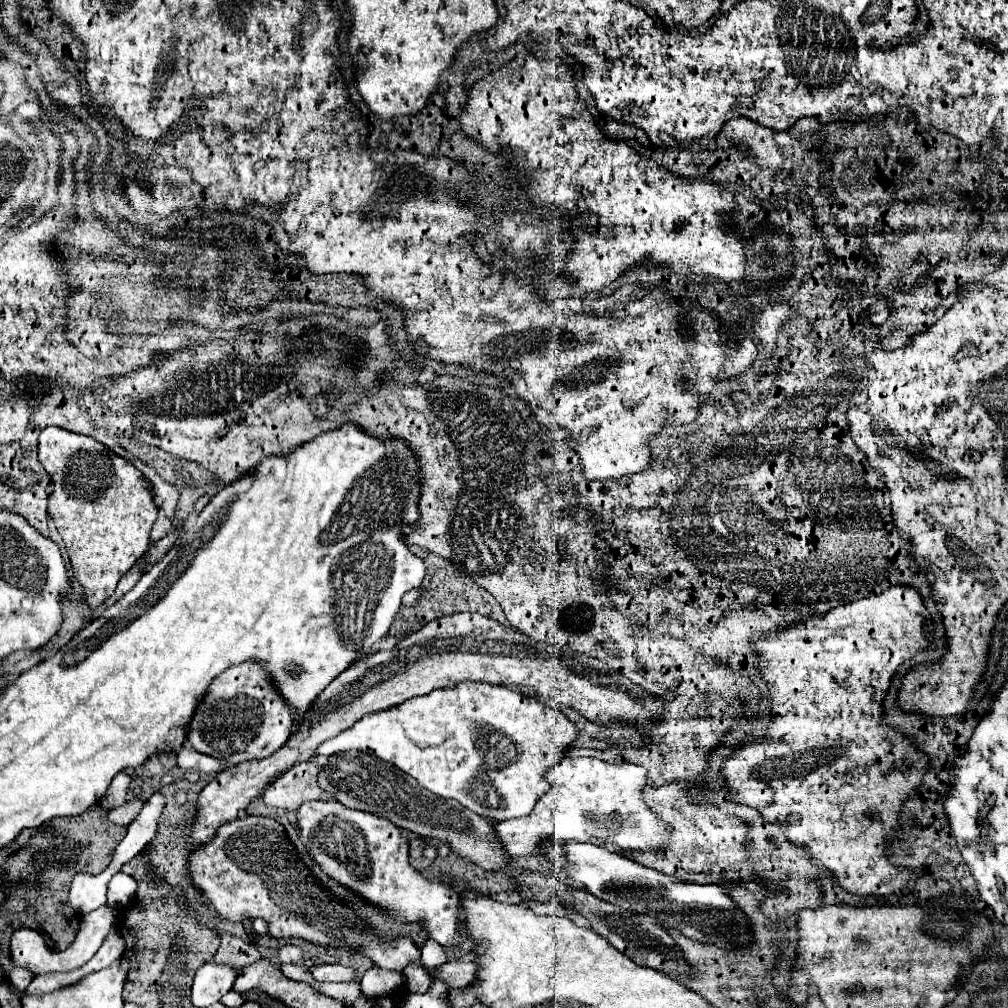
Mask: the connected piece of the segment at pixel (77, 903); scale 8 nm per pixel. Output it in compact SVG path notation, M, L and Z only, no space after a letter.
M110 864L100 876L92 876L86 872L78 872L70 884L70 904L76 912L88 914L106 904L106 886L110 878L120 872L122 866Z

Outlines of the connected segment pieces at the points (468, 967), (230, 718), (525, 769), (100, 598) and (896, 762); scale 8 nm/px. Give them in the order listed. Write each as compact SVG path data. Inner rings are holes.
M452 960L446 962L432 978L442 978L450 988L466 988L476 978L478 964L474 960Z
M246 660L246 662L230 666L226 672L222 672L208 684L206 694L200 698L198 708L188 724L186 740L190 742L194 750L220 760L224 766L234 766L244 760L272 756L288 740L292 732L292 720L294 720L292 716L294 716L292 708L278 692L272 672L254 660Z
M462 682L454 688L438 688L424 698L412 698L386 712L364 716L350 730L344 730L318 746L316 754L332 756L346 750L368 752L398 766L432 794L458 800L478 816L502 822L526 816L534 808L536 800L550 790L546 772L564 758L576 738L576 724L560 710L540 704L508 686Z
M48 426L38 442L38 460L54 486L48 498L48 514L66 542L72 572L84 588L86 604L96 610L148 548L158 506L142 472L98 440Z
M890 586L882 594L876 594L876 596L870 596L870 598L862 598L862 600L854 600L854 602L844 604L844 606L836 606L826 616L808 616L800 626L792 628L792 632L782 632L780 636L762 638L754 646L754 650L760 654L760 658L758 658L760 670L762 670L762 674L764 674L764 678L768 680L768 686L770 686L772 714L776 716L776 720L770 724L768 734L764 738L760 738L756 742L748 740L744 748L740 748L736 754L726 758L722 772L724 772L730 788L736 790L736 796L732 800L762 810L762 814L768 820L772 820L772 822L786 824L790 828L788 830L788 838L794 844L798 844L798 846L806 846L810 850L810 854L814 856L816 866L830 870L832 880L838 886L842 886L846 892L850 892L850 894L858 894L858 896L868 896L868 894L890 896L896 890L902 890L910 878L916 878L916 876L910 876L910 868L894 866L890 862L886 850L888 850L888 838L898 834L898 830L902 830L902 824L898 820L900 804L904 804L910 794L916 794L920 790L922 776L926 774L926 764L930 762L930 758L928 758L926 752L922 752L914 744L912 738L908 738L904 732L900 732L898 726L892 726L892 724L886 722L882 702L884 702L884 698L886 698L886 694L890 690L892 678L896 676L900 664L904 664L906 660L912 660L916 654L926 650L924 624L926 624L926 606L924 606L924 600L918 594L918 590L912 588L912 586Z

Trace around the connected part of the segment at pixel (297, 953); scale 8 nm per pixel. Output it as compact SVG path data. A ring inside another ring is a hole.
M292 944L282 946L278 950L278 958L280 958L280 962L292 962L292 964L302 964L304 962L302 948L300 946L292 946Z

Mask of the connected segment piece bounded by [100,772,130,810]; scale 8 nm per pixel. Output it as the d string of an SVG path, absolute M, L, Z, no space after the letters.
M120 772L114 780L112 780L112 784L110 784L110 788L108 788L108 792L106 792L106 796L100 800L100 804L104 806L104 808L114 808L114 806L121 806L126 802L126 794L128 794L128 784L130 784L130 776L128 774L124 774L124 772Z

